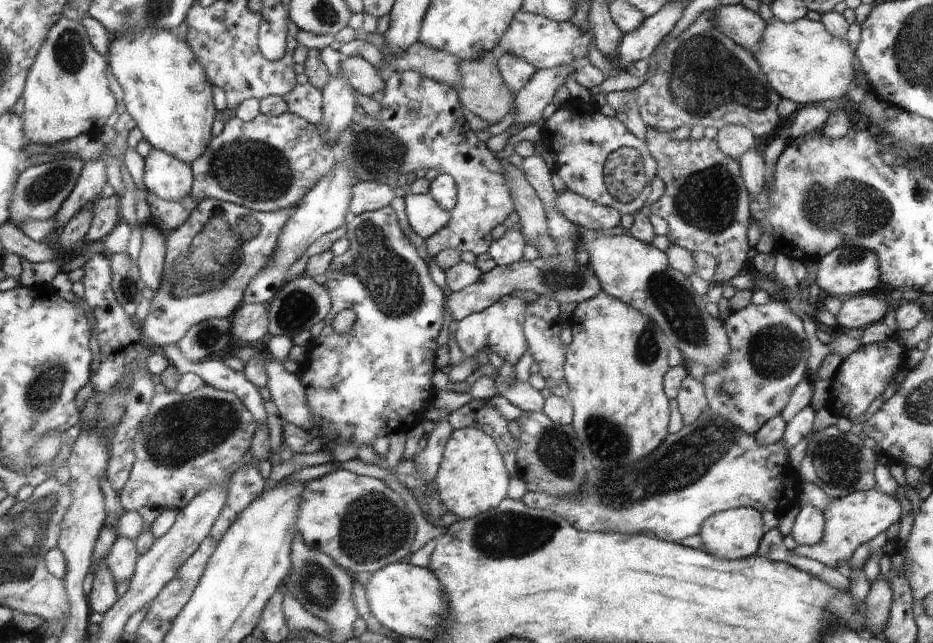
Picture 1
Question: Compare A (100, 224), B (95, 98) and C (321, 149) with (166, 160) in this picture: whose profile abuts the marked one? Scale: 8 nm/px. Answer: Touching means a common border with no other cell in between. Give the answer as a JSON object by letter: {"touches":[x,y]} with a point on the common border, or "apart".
{"A":"apart","B":"apart","C":{"touches":[169,198]}}

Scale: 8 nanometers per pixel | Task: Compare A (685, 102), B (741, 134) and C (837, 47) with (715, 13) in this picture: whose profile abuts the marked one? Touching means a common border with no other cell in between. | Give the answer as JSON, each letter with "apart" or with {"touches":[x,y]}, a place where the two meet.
{"A":{"touches":[727,36]},"B":"apart","C":{"touches":[760,40]}}

